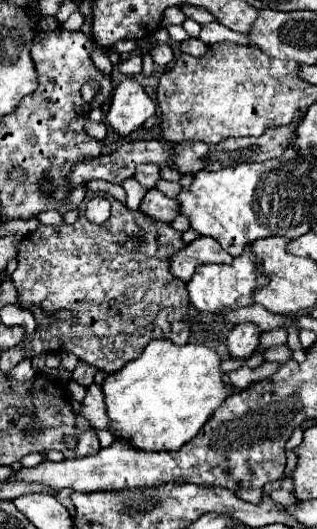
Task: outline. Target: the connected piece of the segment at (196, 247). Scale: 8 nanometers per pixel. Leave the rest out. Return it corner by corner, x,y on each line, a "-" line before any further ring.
201,236
171,258
171,274
181,278
183,282
189,282
197,266
229,262
233,262
233,256
229,256
213,238

